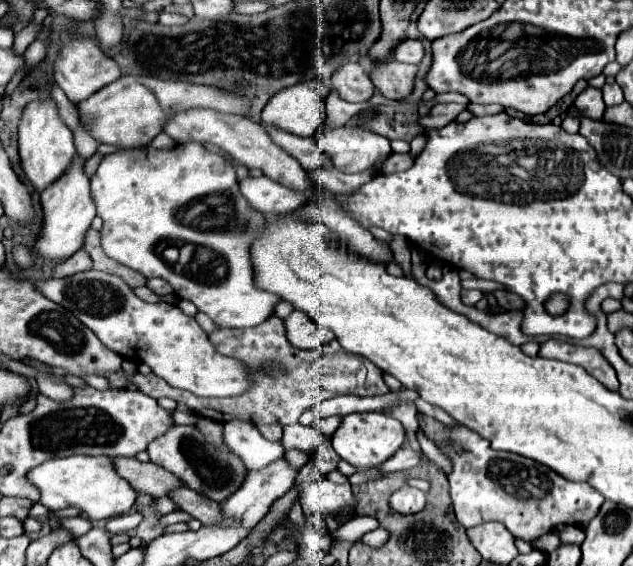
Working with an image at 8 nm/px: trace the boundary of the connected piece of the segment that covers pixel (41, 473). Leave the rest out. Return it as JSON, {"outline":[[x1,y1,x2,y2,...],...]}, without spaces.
{"outline":[[71,455,55,457,27,473,27,479,39,489,39,503,51,511,63,507,79,507,81,515,87,519,111,519,123,515,131,509,135,501,135,489,115,473,109,457,89,457,89,455]]}

